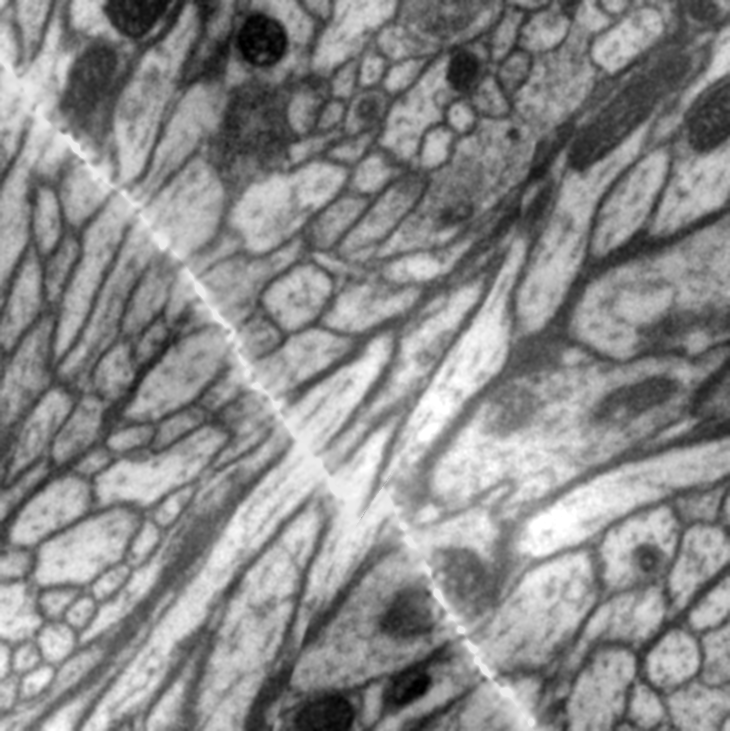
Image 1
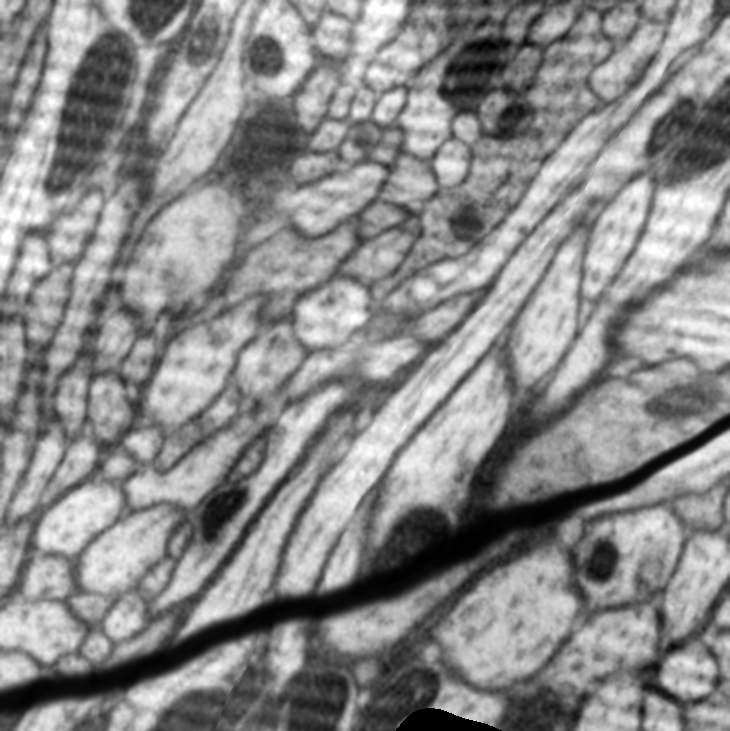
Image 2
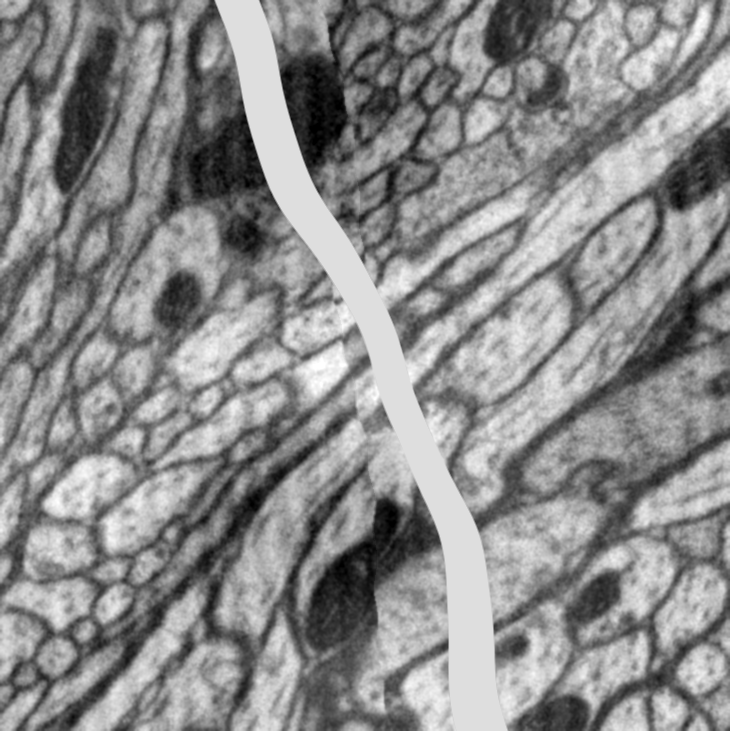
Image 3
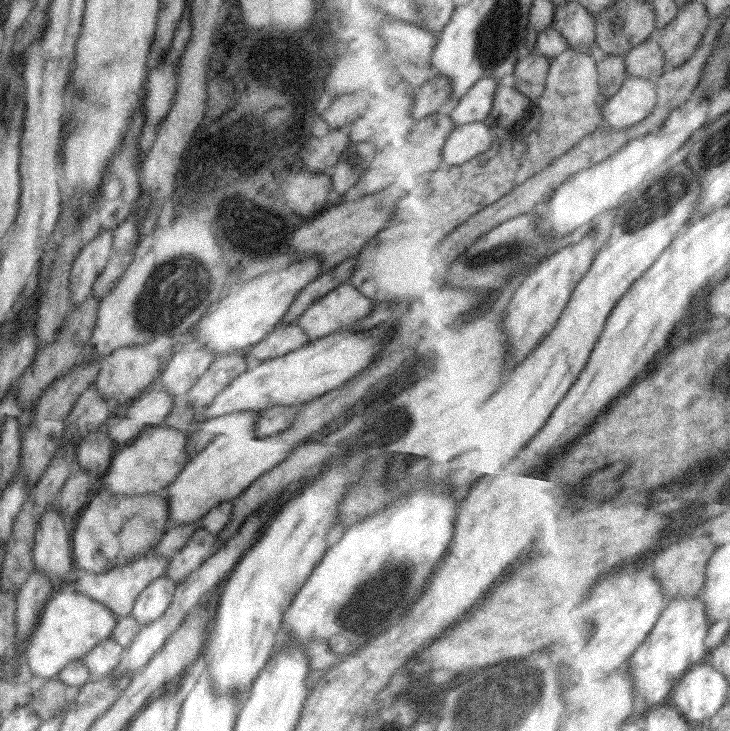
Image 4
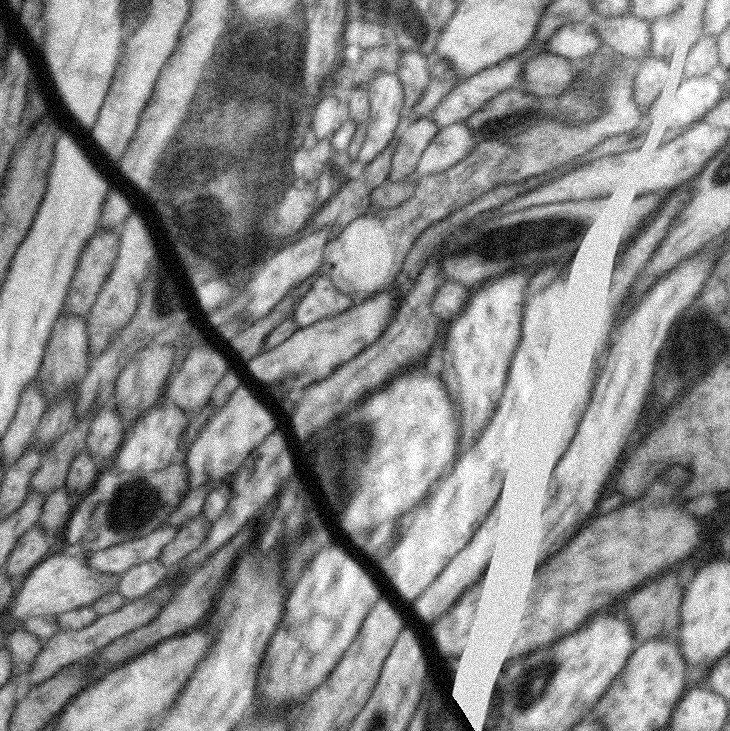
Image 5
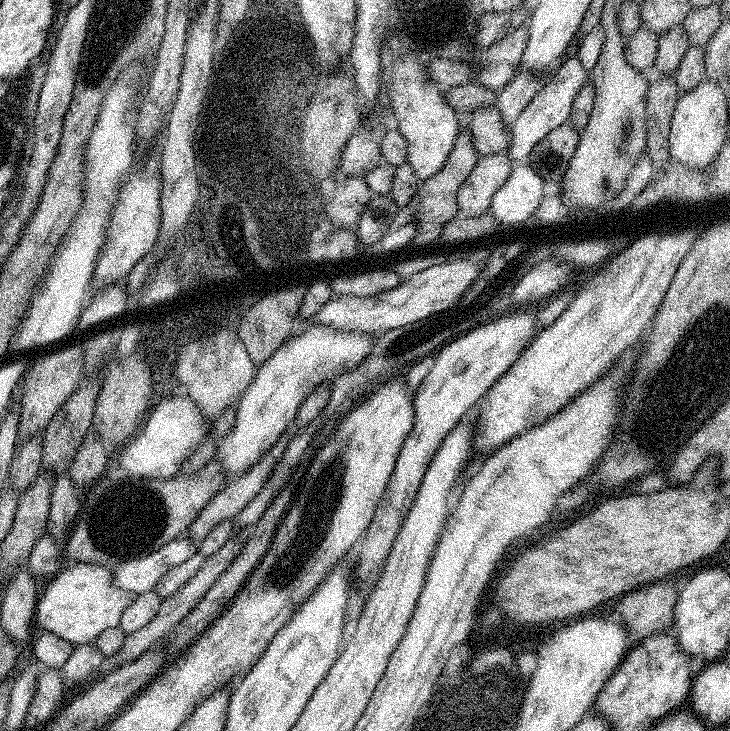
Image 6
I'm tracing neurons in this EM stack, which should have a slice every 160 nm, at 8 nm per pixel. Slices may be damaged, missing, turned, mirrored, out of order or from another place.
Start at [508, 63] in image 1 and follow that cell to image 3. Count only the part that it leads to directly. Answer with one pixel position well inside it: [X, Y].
[557, 41]

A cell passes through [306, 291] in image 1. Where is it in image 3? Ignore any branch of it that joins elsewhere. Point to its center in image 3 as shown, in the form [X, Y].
[315, 327]

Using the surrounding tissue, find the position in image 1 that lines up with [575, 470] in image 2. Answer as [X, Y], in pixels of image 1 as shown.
[553, 450]

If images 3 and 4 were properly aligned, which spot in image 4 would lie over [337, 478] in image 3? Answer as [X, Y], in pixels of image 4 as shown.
[382, 461]

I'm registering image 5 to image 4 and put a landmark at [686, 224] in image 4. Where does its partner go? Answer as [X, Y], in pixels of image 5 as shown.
[694, 231]

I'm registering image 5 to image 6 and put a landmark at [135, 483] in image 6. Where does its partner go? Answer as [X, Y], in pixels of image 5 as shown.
[145, 470]

